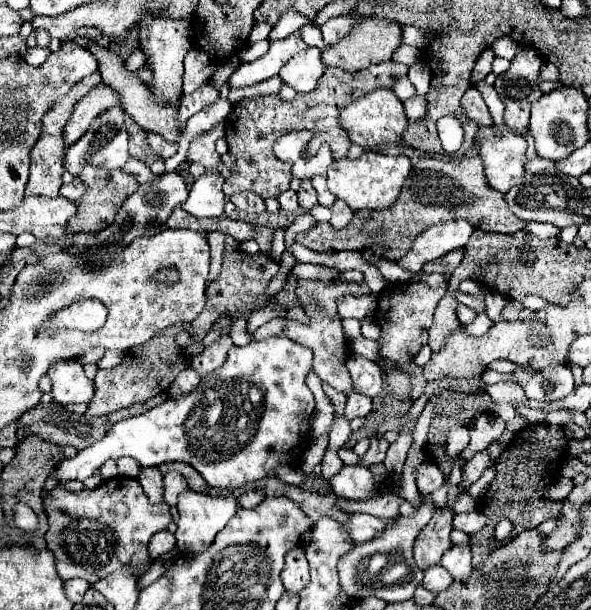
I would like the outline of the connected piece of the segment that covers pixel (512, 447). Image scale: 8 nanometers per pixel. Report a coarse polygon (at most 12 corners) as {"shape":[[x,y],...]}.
{"shape":[[526,425],[496,461],[472,535],[472,565],[514,535],[562,513],[546,491],[568,455],[564,427]]}

